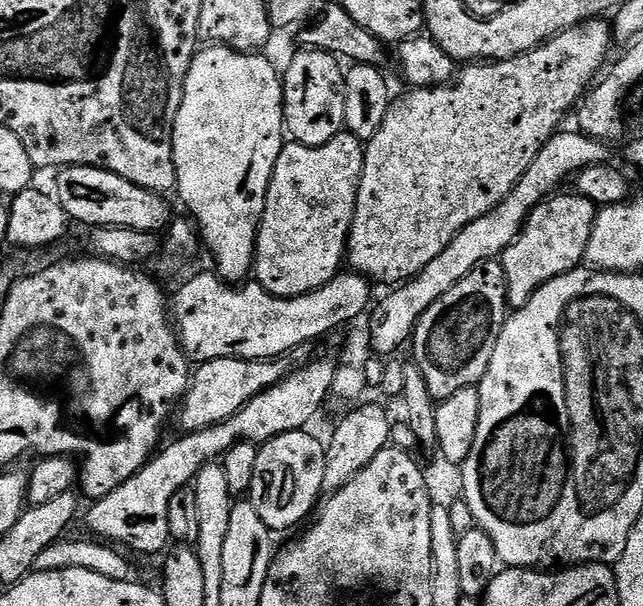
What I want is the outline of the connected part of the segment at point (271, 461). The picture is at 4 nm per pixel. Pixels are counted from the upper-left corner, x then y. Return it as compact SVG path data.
M295 428L259 445L250 488L253 493L256 491L254 500L264 519L273 529L279 530L309 519L324 492L325 474L325 441L311 436L304 428Z

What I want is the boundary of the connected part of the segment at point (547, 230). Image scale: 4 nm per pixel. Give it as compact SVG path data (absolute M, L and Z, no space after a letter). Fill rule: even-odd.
M560 194L549 195L528 215L524 229L504 251L502 263L508 283L508 302L513 309L526 306L526 302L530 302L530 298L546 282L566 274L584 260L598 205L579 194L556 195Z

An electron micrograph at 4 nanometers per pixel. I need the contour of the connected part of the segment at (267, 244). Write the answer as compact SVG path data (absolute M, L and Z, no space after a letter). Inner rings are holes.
M345 130L322 146L285 143L272 171L260 229L256 235L255 279L276 296L301 296L326 286L341 271L348 251L348 235L354 222L358 186L364 169L365 145Z

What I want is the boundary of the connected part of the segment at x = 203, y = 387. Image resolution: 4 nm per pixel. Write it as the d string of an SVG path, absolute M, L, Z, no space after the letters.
M227 356L217 360L205 360L200 368L191 373L190 387L178 408L180 424L185 433L197 432L199 428L209 428L211 424L222 424L229 420L250 398L264 392L270 386L279 384L286 375L285 361L280 358L270 360L244 360L240 356Z

